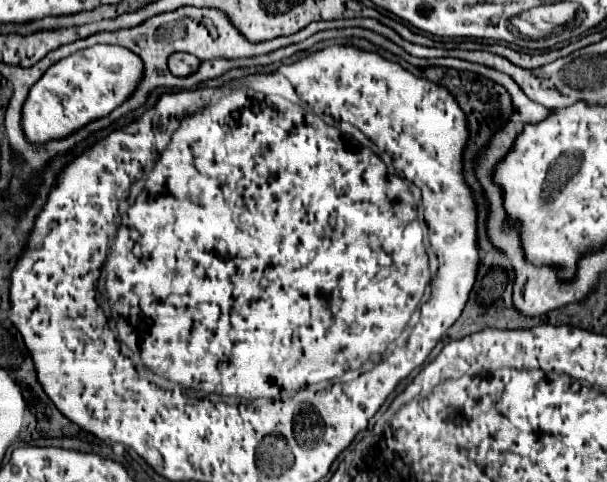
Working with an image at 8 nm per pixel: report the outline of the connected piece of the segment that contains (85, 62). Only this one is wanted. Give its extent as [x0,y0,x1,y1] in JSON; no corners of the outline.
[21,46,141,144]

